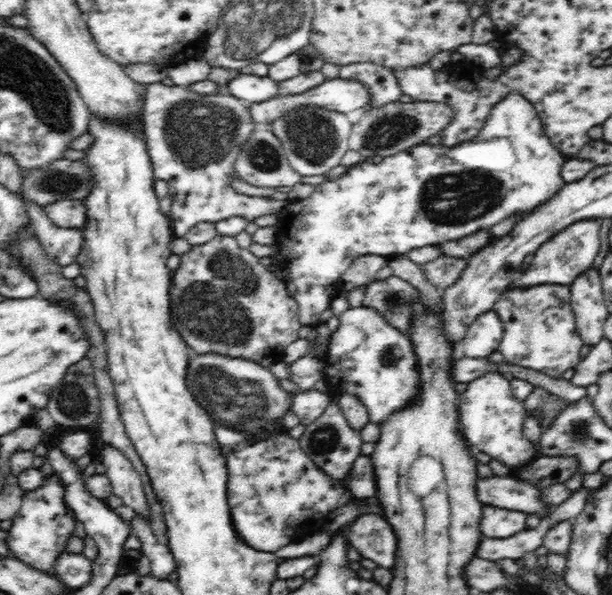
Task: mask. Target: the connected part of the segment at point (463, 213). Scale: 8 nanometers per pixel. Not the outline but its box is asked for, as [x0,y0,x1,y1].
[275,93,567,326]

